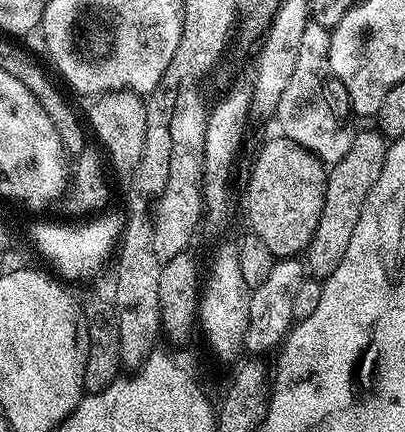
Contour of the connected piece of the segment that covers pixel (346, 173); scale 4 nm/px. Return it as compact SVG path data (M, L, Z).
M373 127L365 131L358 130L353 136L350 151L328 170L322 214L305 252L308 272L314 278L324 281L347 255L348 244L351 243L371 188L378 182L383 167L388 164L388 146L388 138L380 130Z

